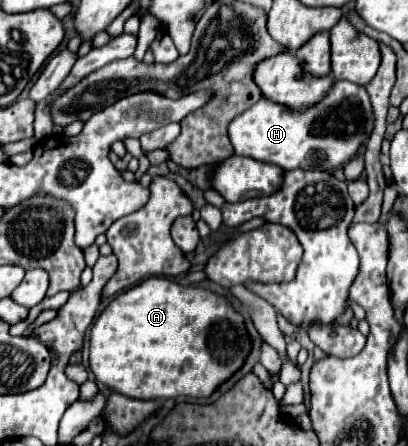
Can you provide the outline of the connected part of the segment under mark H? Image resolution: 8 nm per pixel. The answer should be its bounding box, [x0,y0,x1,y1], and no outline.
[227,81,373,169]

